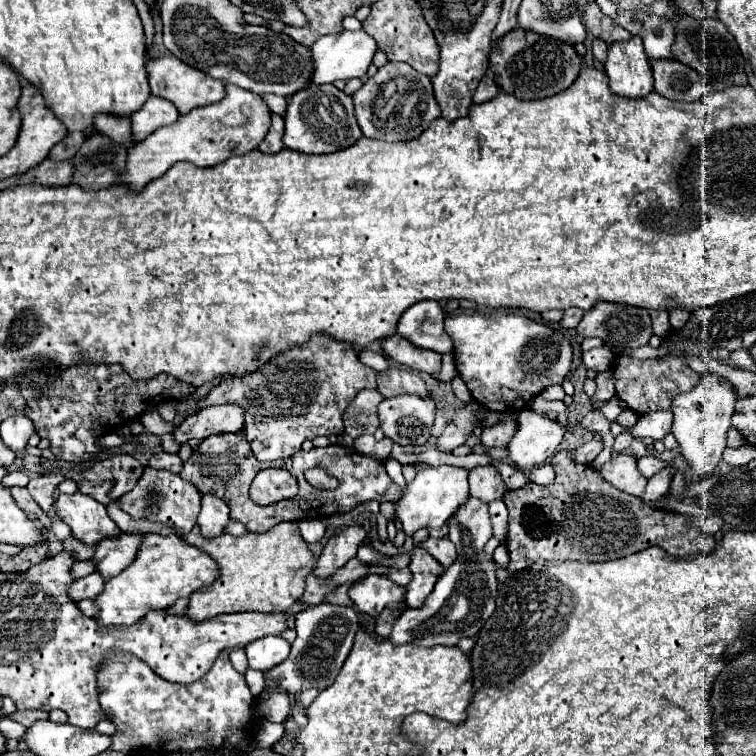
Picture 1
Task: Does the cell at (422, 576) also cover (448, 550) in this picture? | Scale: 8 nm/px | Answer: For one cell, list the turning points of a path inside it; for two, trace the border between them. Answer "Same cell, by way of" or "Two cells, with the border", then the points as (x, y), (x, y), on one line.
Two cells, with the border (430, 538), (424, 539), (421, 542), (421, 548), (433, 556), (446, 569)

